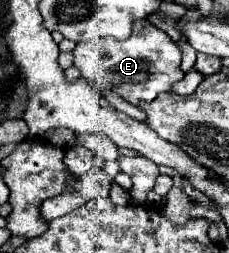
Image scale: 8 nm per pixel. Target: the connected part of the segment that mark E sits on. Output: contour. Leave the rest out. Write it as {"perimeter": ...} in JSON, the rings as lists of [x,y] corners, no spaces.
{"perimeter":[[[148,19],[136,21],[132,35],[126,41],[102,37],[88,43],[78,43],[72,49],[72,55],[72,65],[80,71],[80,77],[84,77],[94,87],[94,91],[98,91],[100,95],[112,91],[134,107],[138,107],[140,101],[154,101],[160,93],[168,91],[184,77],[180,69],[182,53],[178,45]]]}

